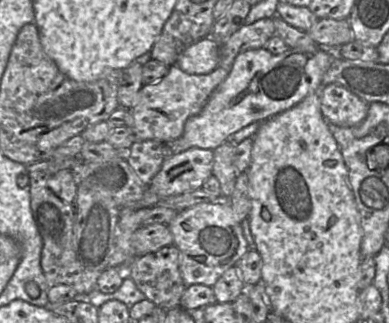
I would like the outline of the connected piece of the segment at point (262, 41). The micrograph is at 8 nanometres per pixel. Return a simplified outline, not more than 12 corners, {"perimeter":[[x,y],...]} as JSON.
{"perimeter":[[273,18],[243,25],[219,42],[219,66],[230,71],[238,54],[264,48]]}

